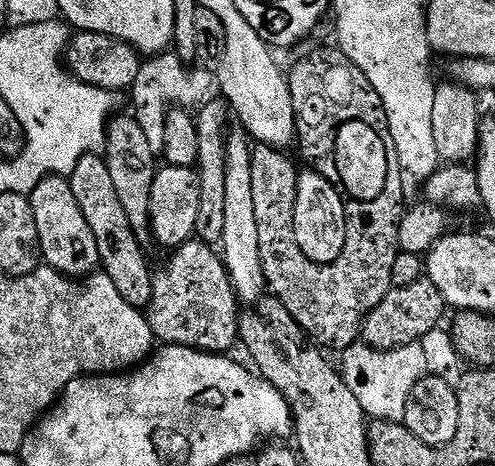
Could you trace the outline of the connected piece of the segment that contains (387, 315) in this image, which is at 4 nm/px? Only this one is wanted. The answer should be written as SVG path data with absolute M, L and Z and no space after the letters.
M421 278L410 286L392 287L382 298L373 312L364 320L362 329L363 343L370 348L401 348L407 344L415 344L426 334L437 331L441 327L440 319L444 316L446 305L438 286L427 278Z

